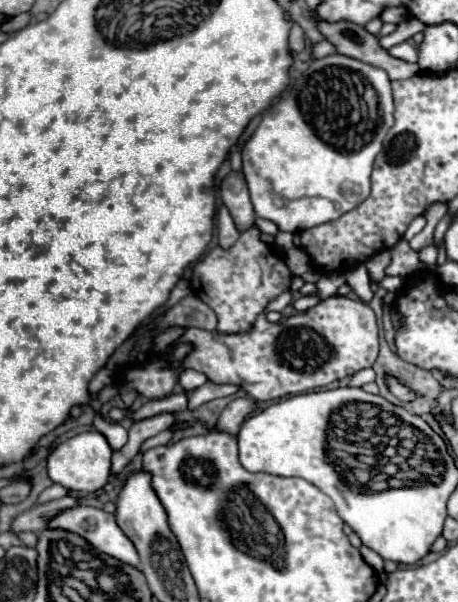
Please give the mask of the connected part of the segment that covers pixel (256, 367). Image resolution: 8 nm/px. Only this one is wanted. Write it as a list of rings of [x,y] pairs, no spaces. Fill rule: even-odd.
[[[334,295],[280,323],[270,323],[266,315],[258,315],[248,333],[222,335],[214,331],[186,329],[182,341],[192,343],[194,351],[178,369],[168,369],[164,359],[152,357],[142,369],[128,369],[122,385],[136,389],[148,399],[164,399],[172,393],[180,371],[190,367],[204,373],[212,383],[232,383],[244,389],[256,401],[300,395],[372,367],[372,343],[378,343],[378,325],[374,311],[366,303]]]

